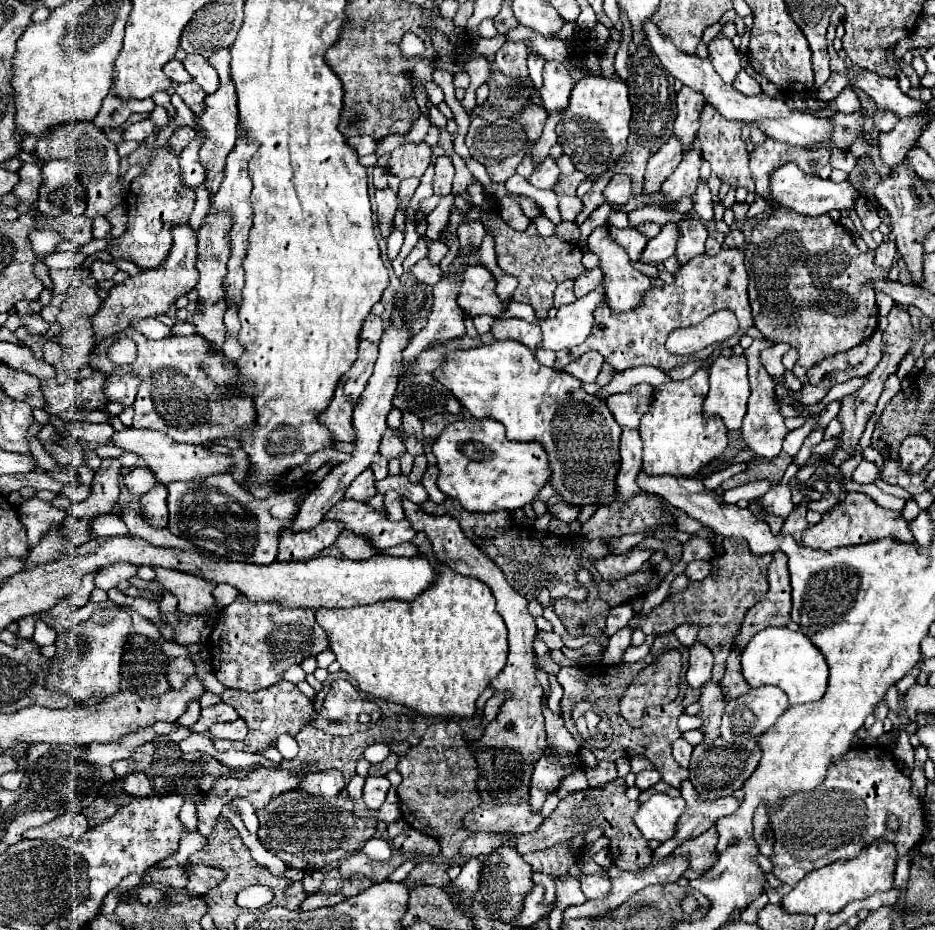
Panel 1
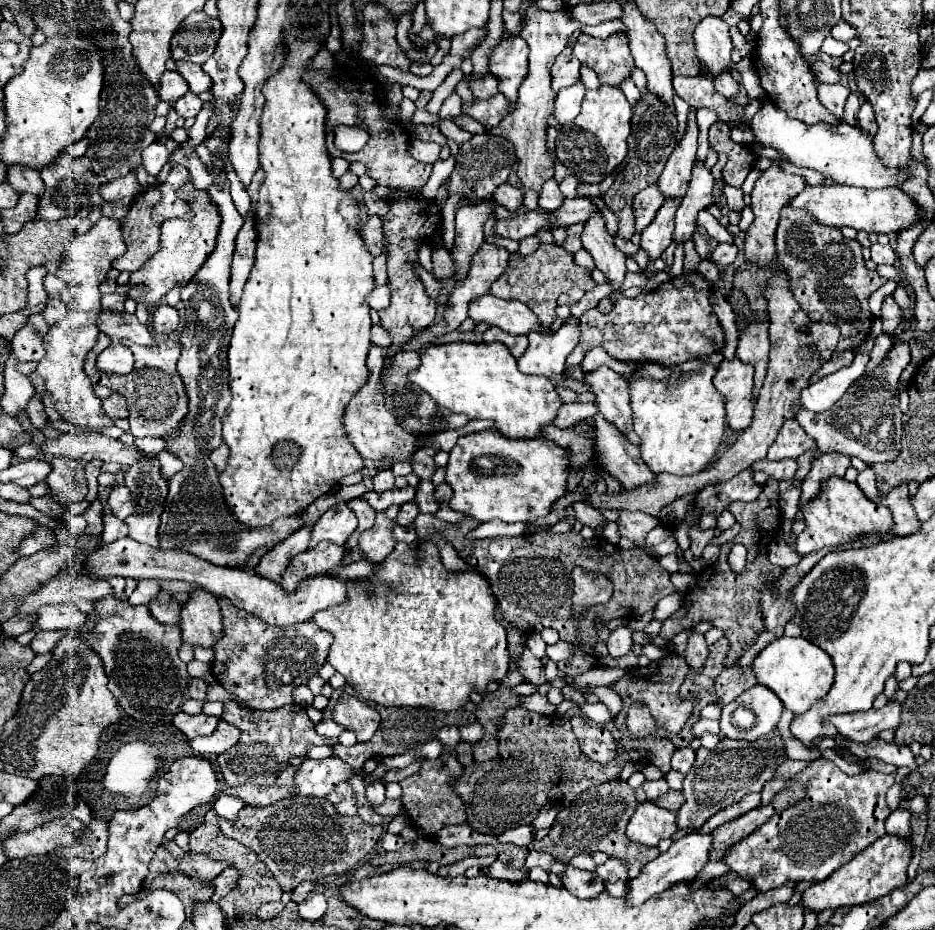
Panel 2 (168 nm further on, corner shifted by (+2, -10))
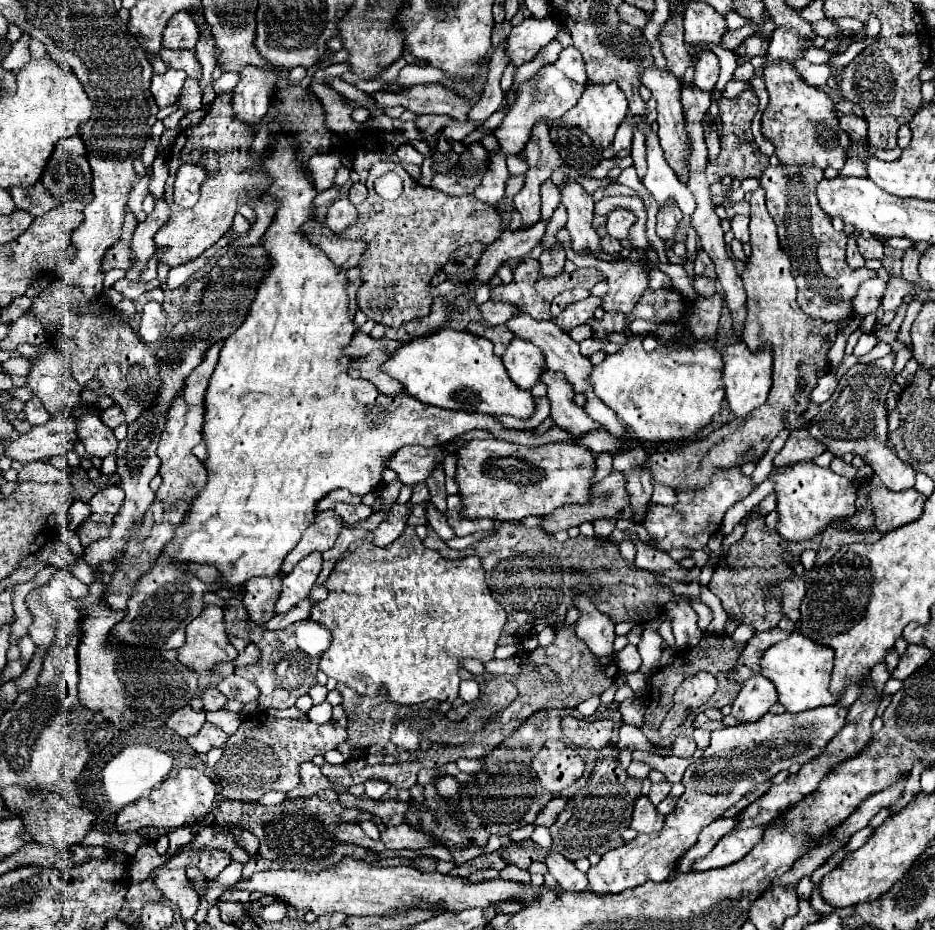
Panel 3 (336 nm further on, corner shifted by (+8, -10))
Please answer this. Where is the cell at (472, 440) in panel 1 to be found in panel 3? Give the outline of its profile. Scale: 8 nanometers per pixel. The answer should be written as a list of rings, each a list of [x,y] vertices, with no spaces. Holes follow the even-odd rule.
[[[472,439],[462,451],[458,451],[456,483],[462,497],[462,517],[468,519],[498,519],[498,521],[520,521],[528,515],[550,515],[556,507],[568,503],[586,503],[590,495],[590,479],[594,475],[594,455],[576,443],[546,443],[540,447],[526,447],[502,439]]]

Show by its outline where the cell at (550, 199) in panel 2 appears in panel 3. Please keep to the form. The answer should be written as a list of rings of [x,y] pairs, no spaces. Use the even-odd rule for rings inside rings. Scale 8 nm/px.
[[[546,181],[540,187],[540,195],[542,195],[542,219],[548,221],[560,203],[560,191],[554,187],[552,181]]]

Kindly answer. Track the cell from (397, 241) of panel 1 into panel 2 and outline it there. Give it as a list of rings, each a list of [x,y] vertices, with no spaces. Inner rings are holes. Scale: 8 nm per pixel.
[[[384,285],[384,287],[378,287],[376,291],[372,291],[368,295],[368,303],[374,311],[380,311],[380,309],[386,309],[390,305],[390,287]]]

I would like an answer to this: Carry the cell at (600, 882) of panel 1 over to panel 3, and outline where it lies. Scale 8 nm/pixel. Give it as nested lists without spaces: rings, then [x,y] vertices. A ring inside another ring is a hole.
[[[554,853],[554,855],[548,855],[544,863],[548,865],[550,875],[558,881],[558,885],[562,889],[568,889],[568,891],[586,891],[586,883],[588,883],[586,873],[578,871],[572,861],[568,861],[562,855]]]

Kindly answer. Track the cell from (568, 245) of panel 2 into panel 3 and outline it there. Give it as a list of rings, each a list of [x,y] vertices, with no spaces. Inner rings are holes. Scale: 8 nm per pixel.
[[[556,241],[550,251],[544,251],[540,255],[542,275],[546,275],[546,277],[558,275],[562,271],[562,267],[564,267],[564,261],[566,261],[566,249],[564,249],[564,245],[560,241]]]

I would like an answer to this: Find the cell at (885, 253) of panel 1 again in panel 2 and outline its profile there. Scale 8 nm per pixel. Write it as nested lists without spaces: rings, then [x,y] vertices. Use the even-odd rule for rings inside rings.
[[[874,243],[874,245],[872,245],[872,261],[874,261],[876,265],[880,265],[880,263],[894,265],[894,263],[896,263],[896,253],[892,251],[890,245]]]

